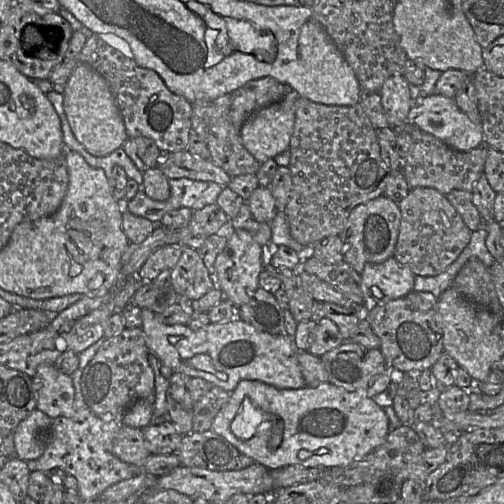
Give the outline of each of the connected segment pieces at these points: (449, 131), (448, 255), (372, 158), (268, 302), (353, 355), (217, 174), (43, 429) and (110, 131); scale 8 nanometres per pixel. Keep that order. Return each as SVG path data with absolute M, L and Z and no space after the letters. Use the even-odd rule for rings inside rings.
M433 94L415 99L406 123L415 125L418 129L435 136L450 148L460 152L467 152L485 146L481 123L473 122L459 109L453 98Z
M425 187L411 189L398 207L401 221L393 257L415 275L433 277L445 272L471 239L471 231L459 213L445 195Z
M298 97L295 124L290 140L292 189L284 210L291 236L300 244L312 247L329 236L340 236L351 211L358 205L384 195L390 169L382 160L377 129L364 113L360 102L353 106L331 106Z
M259 287L249 301L236 308L236 317L251 324L257 330L285 335L284 310L274 295Z
M345 341L337 348L321 356L329 374L329 383L351 393L373 398L386 392L391 384L393 368L386 362L379 349L366 349L352 341Z
M188 150L165 153L157 168L168 179L188 178L198 181L212 181L223 187L227 186L232 178L210 159L193 155Z
M39 409L33 410L24 420L22 420L14 434L14 444L17 457L24 461L34 460L39 458L45 451L47 439L45 434L50 431L53 419Z
M87 64L76 67L66 83L64 111L76 139L92 155L103 157L129 139L122 115L105 78Z

